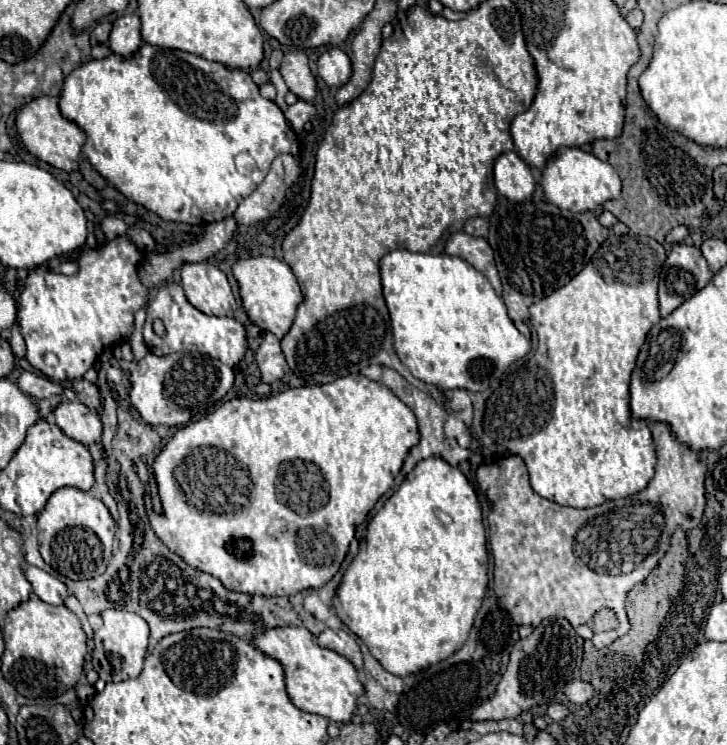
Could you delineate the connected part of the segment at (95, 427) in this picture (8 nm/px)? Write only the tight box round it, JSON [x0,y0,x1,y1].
[54,400,102,446]

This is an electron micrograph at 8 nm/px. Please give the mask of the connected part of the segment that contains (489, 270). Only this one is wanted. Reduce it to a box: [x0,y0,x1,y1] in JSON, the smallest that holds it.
[446,232,502,294]

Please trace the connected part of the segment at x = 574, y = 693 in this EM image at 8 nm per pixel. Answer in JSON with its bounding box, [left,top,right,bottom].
[564,680,594,704]

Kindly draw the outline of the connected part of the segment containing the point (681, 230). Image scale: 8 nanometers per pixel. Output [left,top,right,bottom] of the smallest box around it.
[666,226,688,246]

